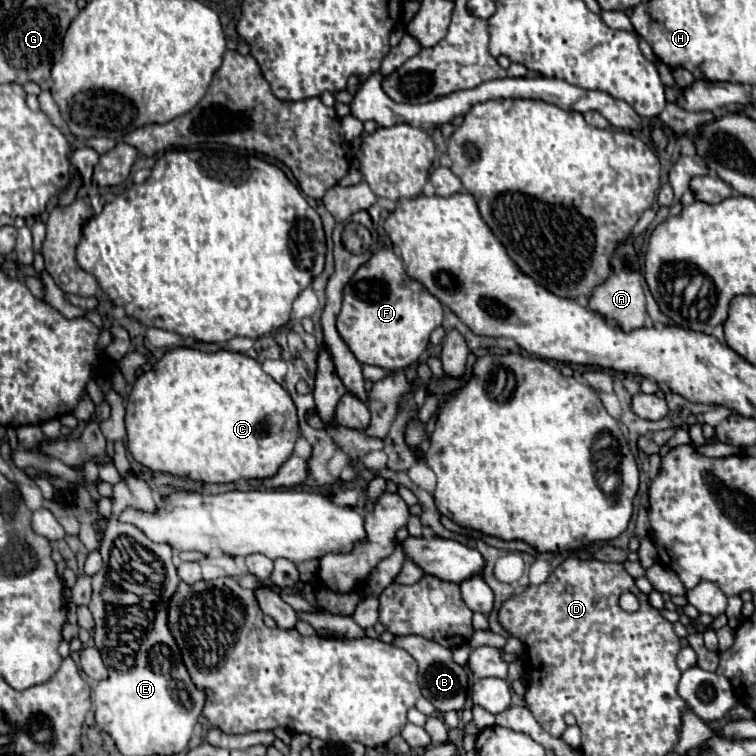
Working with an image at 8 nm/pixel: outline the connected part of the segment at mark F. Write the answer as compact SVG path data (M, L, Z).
M380 248L362 264L344 286L342 310L336 328L360 364L372 364L384 370L402 370L414 364L428 346L430 334L442 324L444 308L420 282L406 274L402 258Z

